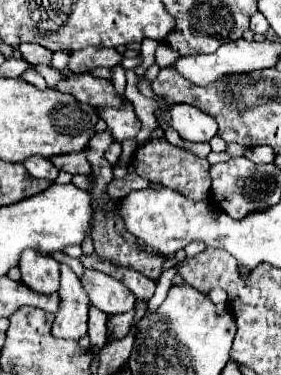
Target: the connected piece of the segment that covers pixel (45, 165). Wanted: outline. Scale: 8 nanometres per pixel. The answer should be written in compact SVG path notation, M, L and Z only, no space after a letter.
M43 156L27 158L27 160L23 160L23 166L25 166L25 170L27 170L33 178L45 178L45 180L49 180L49 182L53 182L53 180L57 178L57 174L59 174L59 170L57 170L47 158L43 158Z

